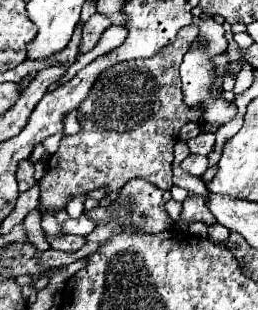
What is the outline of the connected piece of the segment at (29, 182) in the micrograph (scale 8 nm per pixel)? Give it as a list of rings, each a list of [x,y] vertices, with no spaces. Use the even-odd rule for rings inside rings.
[[[26,159],[20,161],[18,169],[16,169],[16,179],[18,179],[20,193],[28,191],[36,183],[36,179],[34,179],[34,165],[30,161],[26,161]]]

